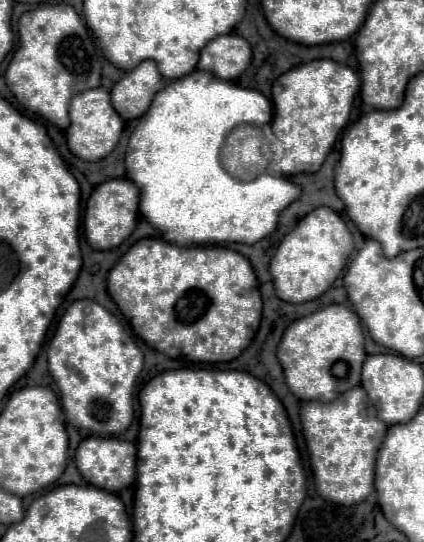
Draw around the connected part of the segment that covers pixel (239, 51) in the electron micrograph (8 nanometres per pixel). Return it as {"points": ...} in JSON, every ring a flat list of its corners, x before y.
{"points":[[237,34,217,36,201,50,199,70,209,70,221,80,231,80,239,76,251,62,251,46,245,38]]}

